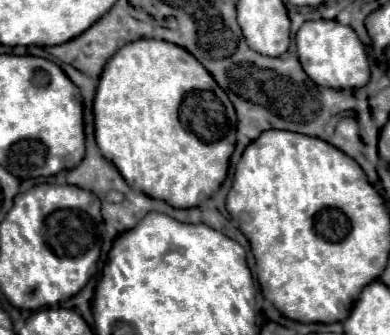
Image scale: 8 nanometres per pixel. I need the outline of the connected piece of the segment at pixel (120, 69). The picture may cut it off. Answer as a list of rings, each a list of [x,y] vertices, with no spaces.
[[[142,38],[136,42],[124,44],[104,66],[104,72],[100,76],[100,84],[96,90],[96,98],[94,98],[94,129],[96,144],[102,152],[102,156],[118,168],[118,172],[122,174],[122,178],[128,182],[128,186],[132,190],[144,192],[158,200],[166,200],[174,208],[192,208],[192,206],[198,206],[202,200],[210,198],[220,188],[220,184],[224,182],[224,178],[228,174],[228,160],[230,160],[230,156],[234,152],[234,144],[236,144],[236,138],[234,138],[236,112],[234,112],[232,102],[228,100],[226,92],[214,82],[214,78],[208,74],[208,70],[188,50],[184,50],[182,46],[176,46],[172,42],[166,42],[166,40]]]

